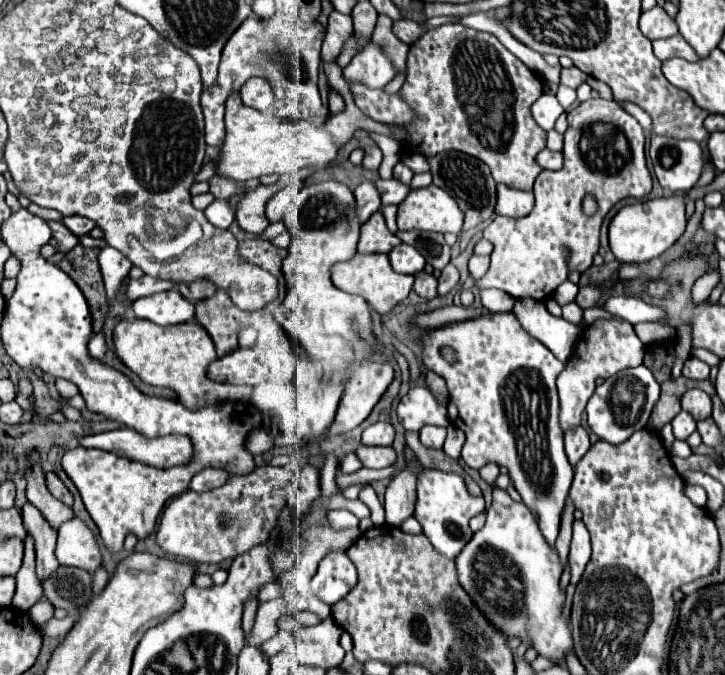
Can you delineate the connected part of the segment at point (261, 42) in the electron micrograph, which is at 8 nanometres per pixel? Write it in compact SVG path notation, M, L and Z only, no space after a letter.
M249 15L241 27L229 37L223 47L217 83L207 87L201 95L201 107L205 115L205 141L207 145L221 147L225 139L225 123L223 111L225 101L233 91L239 91L241 85L251 77L263 77L275 93L275 117L283 121L307 121L313 127L322 129L328 114L328 108L322 103L317 89L317 75L321 67L319 51L325 39L325 27L319 21L313 21L303 31L297 31L295 23L295 47L289 51L283 49L283 39L279 39L279 25L273 15L271 19L257 19L257 15Z

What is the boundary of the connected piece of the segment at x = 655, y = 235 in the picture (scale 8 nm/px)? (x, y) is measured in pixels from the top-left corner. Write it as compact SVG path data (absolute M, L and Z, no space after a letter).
M675 195L625 205L609 223L609 247L617 261L643 263L667 251L685 233L687 227L685 201L683 195Z

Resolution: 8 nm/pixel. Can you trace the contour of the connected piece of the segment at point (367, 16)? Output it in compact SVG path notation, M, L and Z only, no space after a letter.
M361 1L355 5L353 13L353 23L355 23L355 35L357 35L357 53L361 49L365 49L365 43L369 43L371 39L371 33L373 33L373 27L375 27L375 21L377 21L377 11L373 9L373 5L369 1Z

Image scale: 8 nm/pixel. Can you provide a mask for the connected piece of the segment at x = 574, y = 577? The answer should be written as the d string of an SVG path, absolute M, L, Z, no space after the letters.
M573 521L573 539L571 539L571 551L569 551L569 563L571 563L571 583L577 583L583 575L583 569L591 557L591 543L589 543L589 531L583 525L583 521Z

